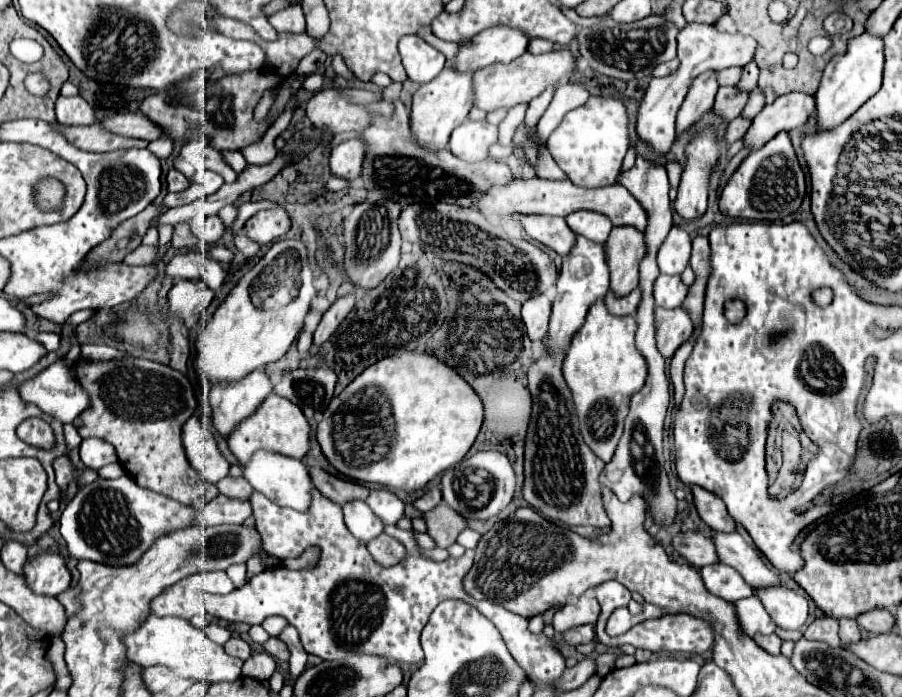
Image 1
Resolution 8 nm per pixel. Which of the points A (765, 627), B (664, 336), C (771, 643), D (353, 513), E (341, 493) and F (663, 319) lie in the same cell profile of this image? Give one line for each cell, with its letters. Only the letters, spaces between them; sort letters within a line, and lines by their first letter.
A
B F
C
D
E

